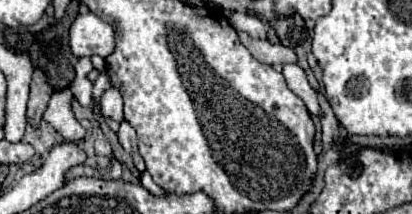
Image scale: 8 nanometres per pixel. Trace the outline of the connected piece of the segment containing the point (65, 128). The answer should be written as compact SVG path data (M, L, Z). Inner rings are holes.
M60 89L52 95L48 109L43 113L43 120L52 125L66 141L80 141L84 139L84 127L76 121L70 101L72 101L72 93L70 89Z

